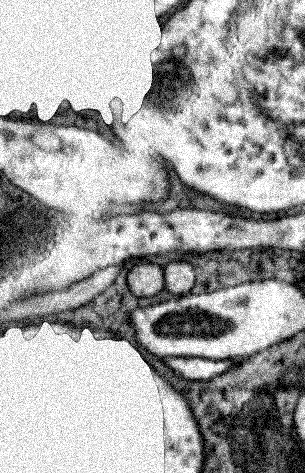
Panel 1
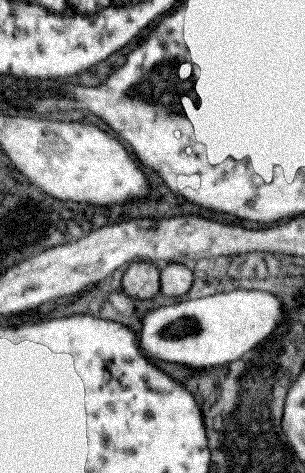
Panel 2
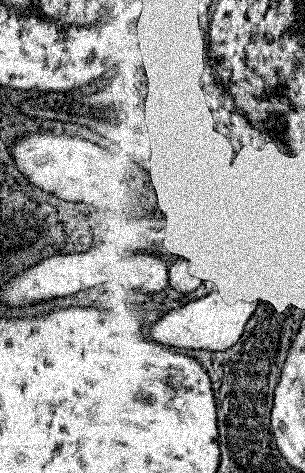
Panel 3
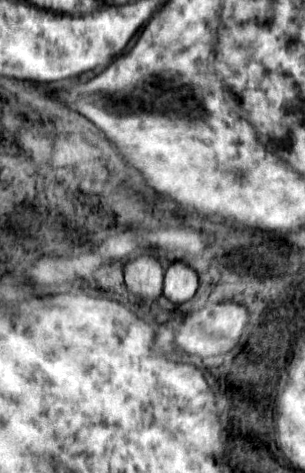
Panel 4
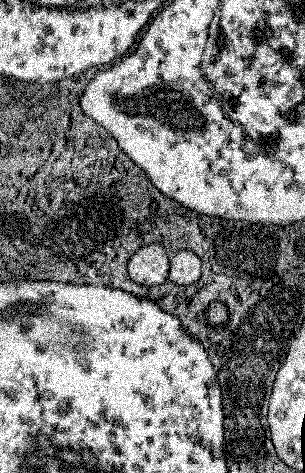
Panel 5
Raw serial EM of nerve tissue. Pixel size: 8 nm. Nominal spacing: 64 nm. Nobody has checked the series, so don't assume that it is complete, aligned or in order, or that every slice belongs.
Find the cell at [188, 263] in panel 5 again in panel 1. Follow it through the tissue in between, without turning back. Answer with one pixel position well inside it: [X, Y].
[179, 276]

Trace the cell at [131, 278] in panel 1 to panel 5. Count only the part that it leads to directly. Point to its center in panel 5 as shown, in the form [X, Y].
[150, 266]

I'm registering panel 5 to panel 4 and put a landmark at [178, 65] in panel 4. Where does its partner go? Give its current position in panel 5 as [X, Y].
[181, 70]

